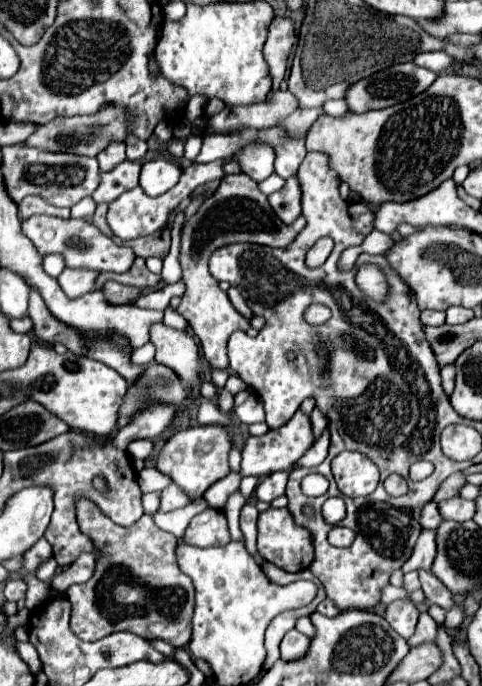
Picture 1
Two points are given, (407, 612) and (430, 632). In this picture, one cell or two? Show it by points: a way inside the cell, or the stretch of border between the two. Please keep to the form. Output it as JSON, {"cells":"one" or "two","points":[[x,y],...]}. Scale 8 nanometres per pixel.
{"cells":"two","points":[[408,640],[415,633],[415,628],[418,624],[420,613]]}

